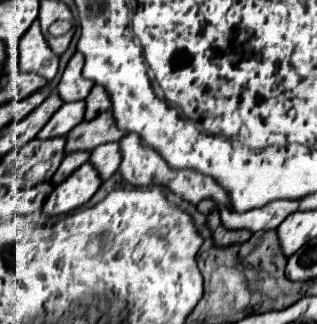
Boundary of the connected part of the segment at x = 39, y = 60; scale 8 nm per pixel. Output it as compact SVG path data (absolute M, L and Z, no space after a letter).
M38 20L32 24L32 28L28 28L22 40L30 40L30 52L20 48L20 70L34 72L46 80L52 80L58 72L58 56L54 56L48 48Z

